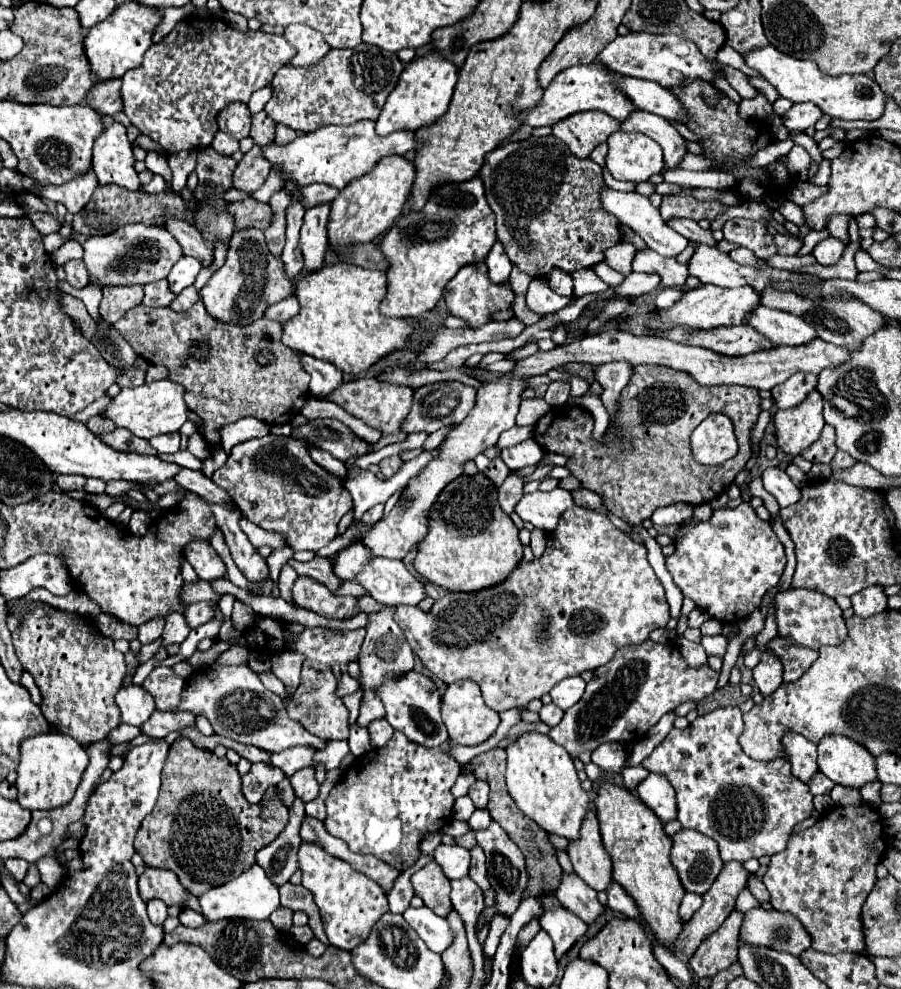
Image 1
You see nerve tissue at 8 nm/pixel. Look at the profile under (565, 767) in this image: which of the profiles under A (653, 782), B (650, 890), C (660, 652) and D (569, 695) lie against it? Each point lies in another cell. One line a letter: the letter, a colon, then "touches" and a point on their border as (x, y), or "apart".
A: apart
B: touches (593, 803)
C: touches (560, 745)
D: apart

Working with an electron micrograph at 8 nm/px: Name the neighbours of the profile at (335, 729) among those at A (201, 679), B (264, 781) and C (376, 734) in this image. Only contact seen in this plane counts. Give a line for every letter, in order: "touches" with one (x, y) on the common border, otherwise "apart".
A: touches (303, 726)
B: apart
C: apart

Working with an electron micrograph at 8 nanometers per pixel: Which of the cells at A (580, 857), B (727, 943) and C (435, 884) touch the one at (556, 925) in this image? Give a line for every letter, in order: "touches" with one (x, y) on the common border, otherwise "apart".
A: apart
B: apart
C: apart

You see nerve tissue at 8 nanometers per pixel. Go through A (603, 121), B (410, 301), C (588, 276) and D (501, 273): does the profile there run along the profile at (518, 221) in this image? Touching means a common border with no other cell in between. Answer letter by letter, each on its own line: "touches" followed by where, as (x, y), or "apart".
A: touches (568, 147)
B: touches (489, 207)
C: touches (580, 269)
D: touches (505, 252)

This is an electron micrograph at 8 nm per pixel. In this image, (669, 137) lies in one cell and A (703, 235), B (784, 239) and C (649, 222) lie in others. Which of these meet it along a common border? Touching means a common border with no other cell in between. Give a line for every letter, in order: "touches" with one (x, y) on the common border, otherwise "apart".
A: apart
B: apart
C: apart

